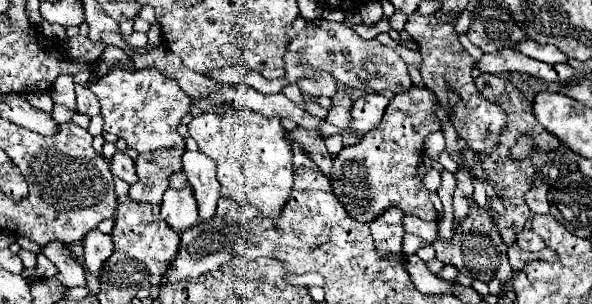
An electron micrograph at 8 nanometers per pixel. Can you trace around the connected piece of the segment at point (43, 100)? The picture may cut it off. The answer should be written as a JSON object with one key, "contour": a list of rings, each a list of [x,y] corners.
{"contour":[[[34,93],[28,95],[28,103],[32,103],[32,107],[38,107],[42,111],[50,111],[52,109],[52,99],[48,93]]]}

